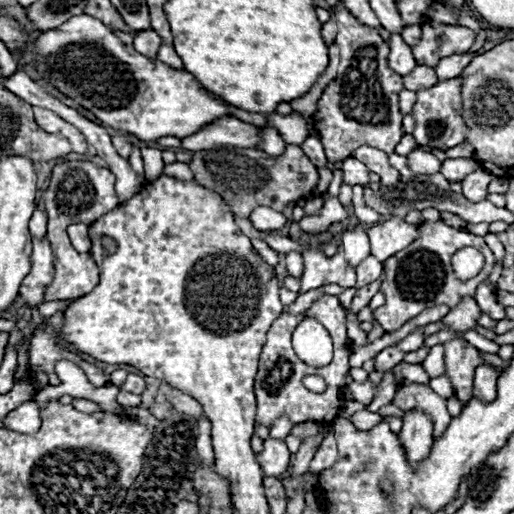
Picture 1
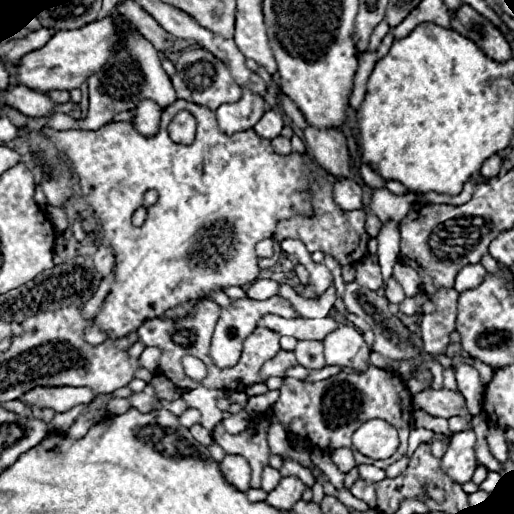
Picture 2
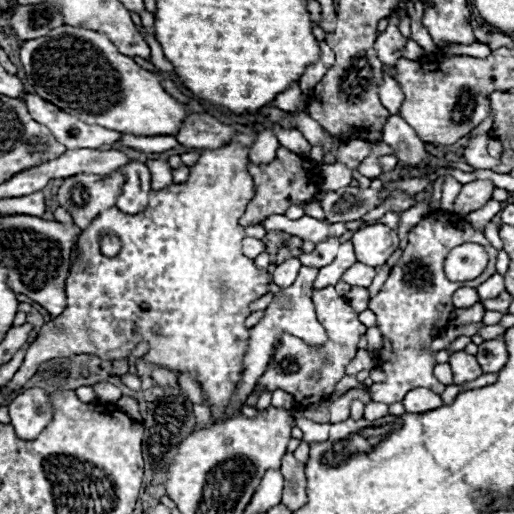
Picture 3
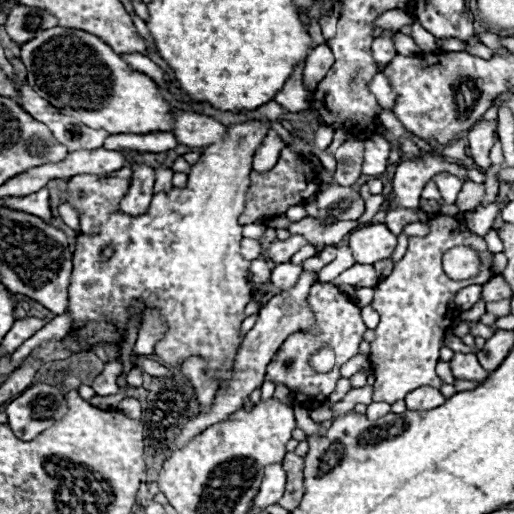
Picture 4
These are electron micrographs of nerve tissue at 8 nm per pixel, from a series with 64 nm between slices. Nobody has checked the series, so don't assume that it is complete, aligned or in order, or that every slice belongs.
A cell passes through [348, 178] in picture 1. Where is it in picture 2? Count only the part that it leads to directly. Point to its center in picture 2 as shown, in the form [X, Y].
[395, 294]

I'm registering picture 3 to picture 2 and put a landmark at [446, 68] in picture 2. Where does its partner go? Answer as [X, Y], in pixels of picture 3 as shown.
[210, 1]

